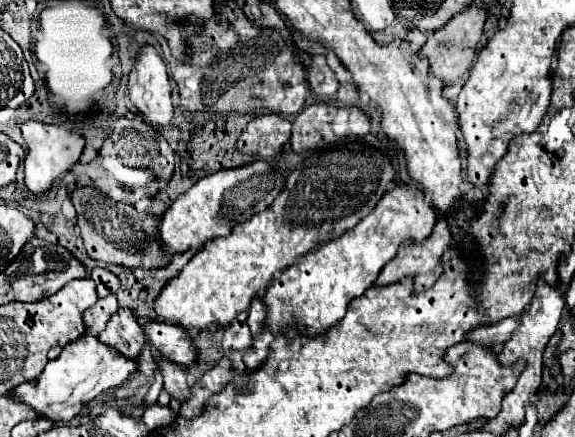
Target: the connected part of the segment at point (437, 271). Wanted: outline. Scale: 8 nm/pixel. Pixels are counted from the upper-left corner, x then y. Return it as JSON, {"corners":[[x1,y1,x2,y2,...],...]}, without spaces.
{"corners":[[441,219,433,231,433,235,427,237,423,241,423,245,419,241,417,243,403,241,397,257,391,259,383,267,375,285,395,283,403,277,411,275,411,277,415,277,417,291,429,289,441,275,441,255,443,255,445,247,449,247,443,243,445,235,449,235,449,227,447,227,447,219]]}

